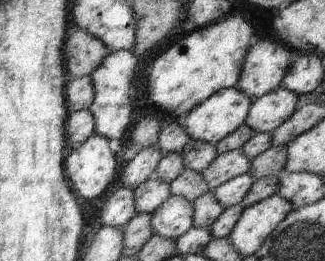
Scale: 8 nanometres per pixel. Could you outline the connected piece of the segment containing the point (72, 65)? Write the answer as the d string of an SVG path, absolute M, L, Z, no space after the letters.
M82 27L70 31L64 45L66 77L78 78L92 75L110 53L100 39L96 39Z

